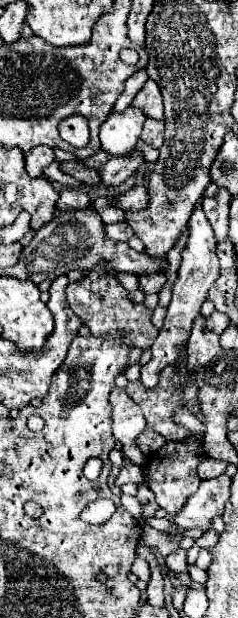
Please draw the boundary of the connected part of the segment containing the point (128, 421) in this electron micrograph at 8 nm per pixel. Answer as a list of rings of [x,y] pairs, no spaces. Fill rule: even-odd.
[[[113,388],[111,394],[111,406],[113,406],[113,434],[123,444],[123,456],[129,458],[133,464],[143,466],[145,456],[137,446],[137,436],[145,430],[145,418],[141,414],[141,408],[127,396],[125,390]]]

